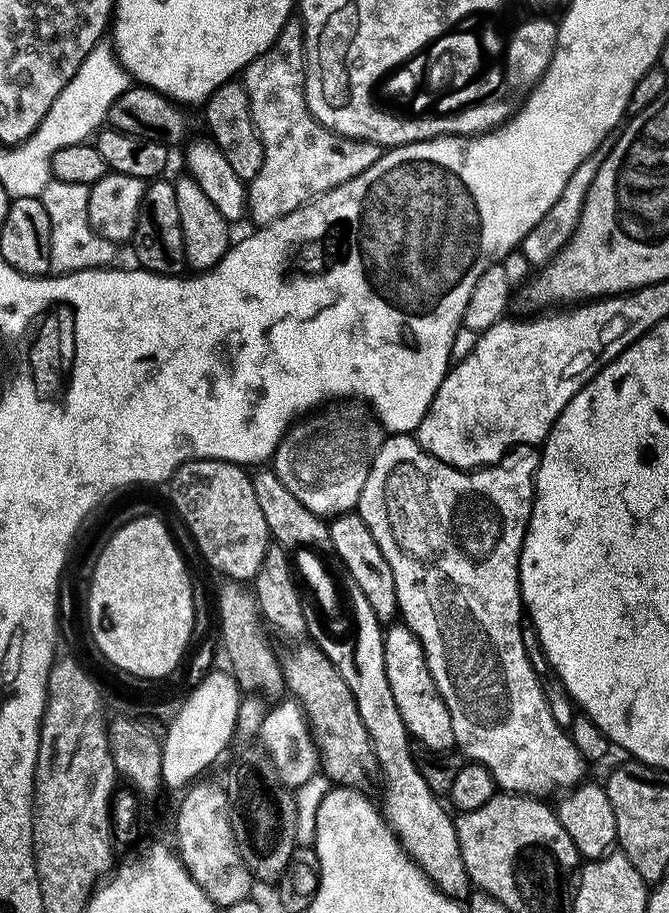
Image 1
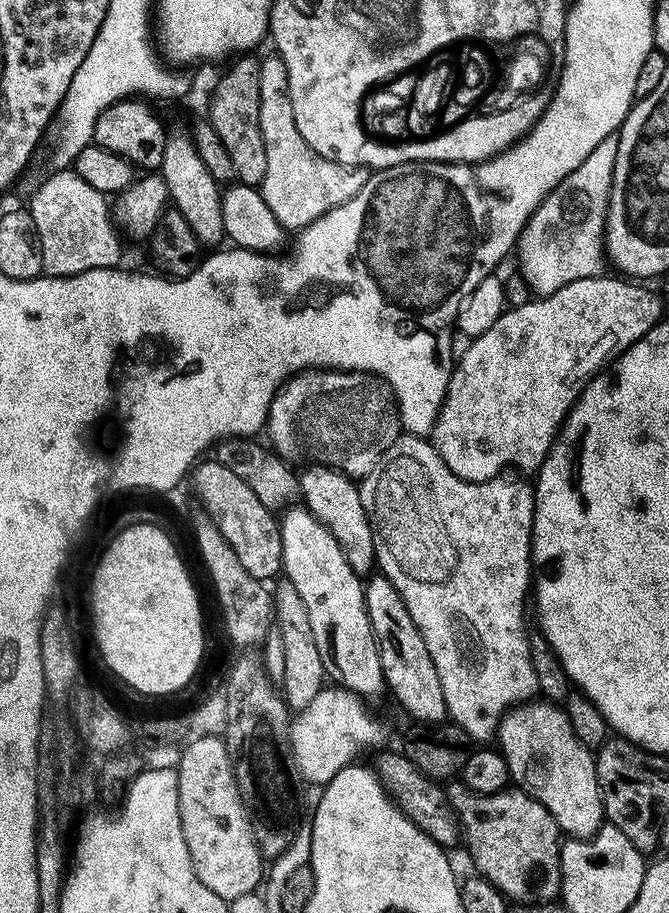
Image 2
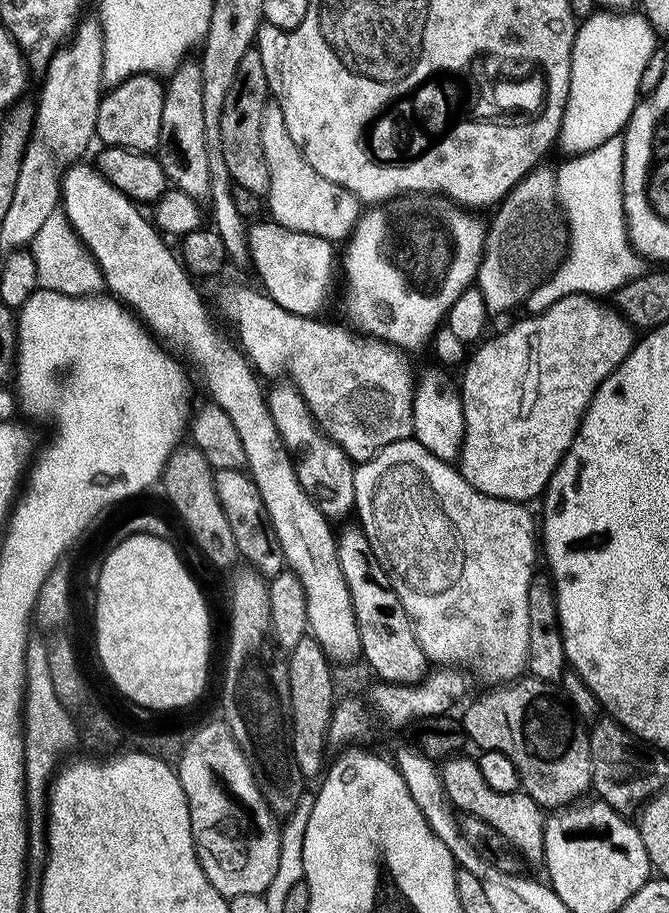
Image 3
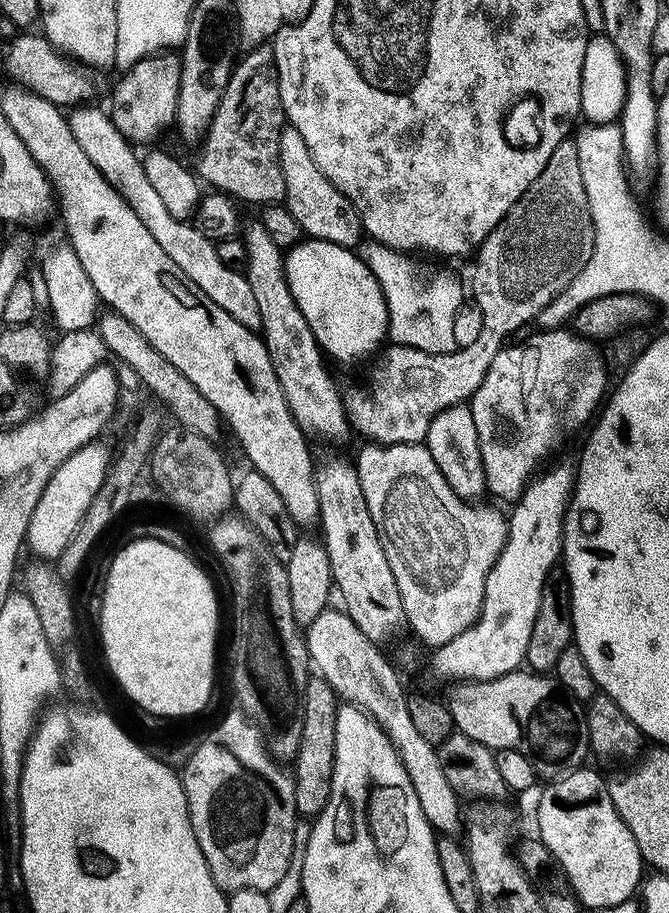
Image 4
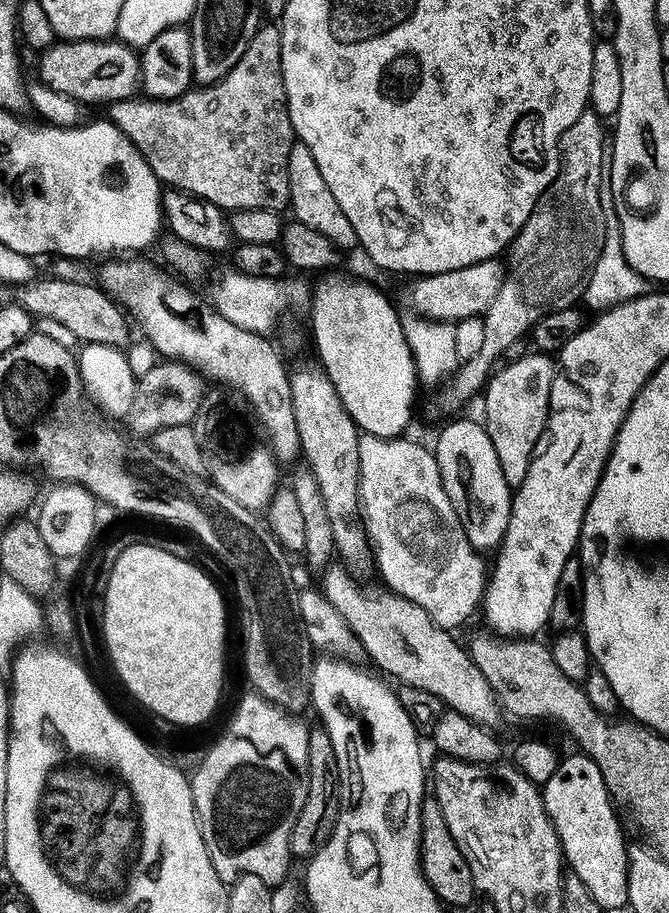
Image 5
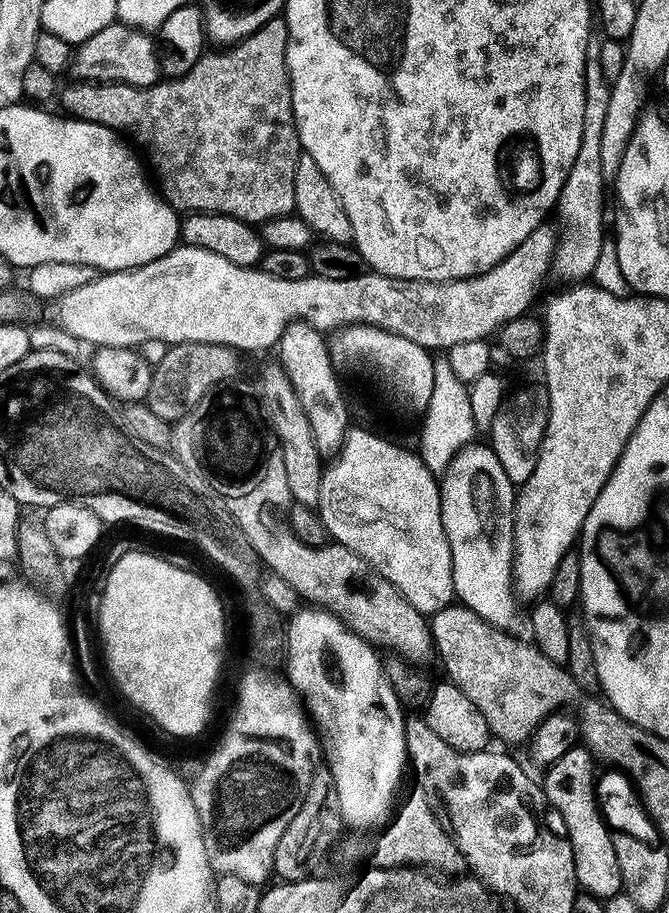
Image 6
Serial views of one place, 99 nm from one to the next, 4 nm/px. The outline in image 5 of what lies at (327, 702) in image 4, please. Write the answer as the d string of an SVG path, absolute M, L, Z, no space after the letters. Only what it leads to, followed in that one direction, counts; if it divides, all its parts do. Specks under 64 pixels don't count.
M316 726L308 734L308 789L306 790L306 802L290 834L292 856L296 858L313 856L330 838L339 812L340 775L338 774L338 758L334 758L334 742L330 742L330 734L326 734L324 727Z

